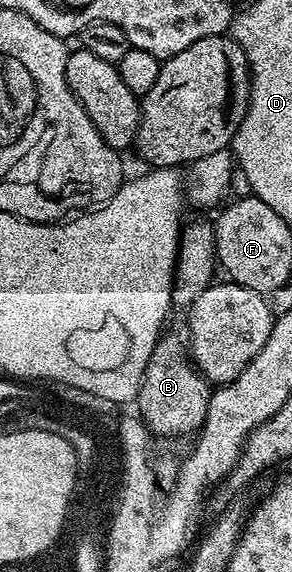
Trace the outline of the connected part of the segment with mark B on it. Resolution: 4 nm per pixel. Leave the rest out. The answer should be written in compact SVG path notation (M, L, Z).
M166 329L147 360L141 387L135 399L136 413L158 439L196 435L207 420L211 383L202 376L192 357L184 329Z

